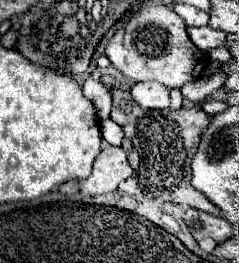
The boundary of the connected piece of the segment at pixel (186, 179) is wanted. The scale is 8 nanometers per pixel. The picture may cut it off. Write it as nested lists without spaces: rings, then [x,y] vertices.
[[[111,89],[113,95],[113,107],[111,107],[111,119],[123,127],[123,133],[127,139],[131,139],[133,147],[139,151],[141,157],[141,167],[137,171],[139,175],[139,185],[141,191],[151,195],[151,197],[161,197],[169,203],[179,203],[179,205],[189,205],[199,211],[211,213],[221,217],[221,211],[197,189],[191,187],[191,159],[197,153],[201,133],[209,125],[211,117],[203,113],[201,107],[191,107],[191,109],[163,109],[163,111],[149,111],[141,109],[139,105],[131,103],[131,111],[125,113],[123,105],[127,105],[129,93],[125,89]]]

